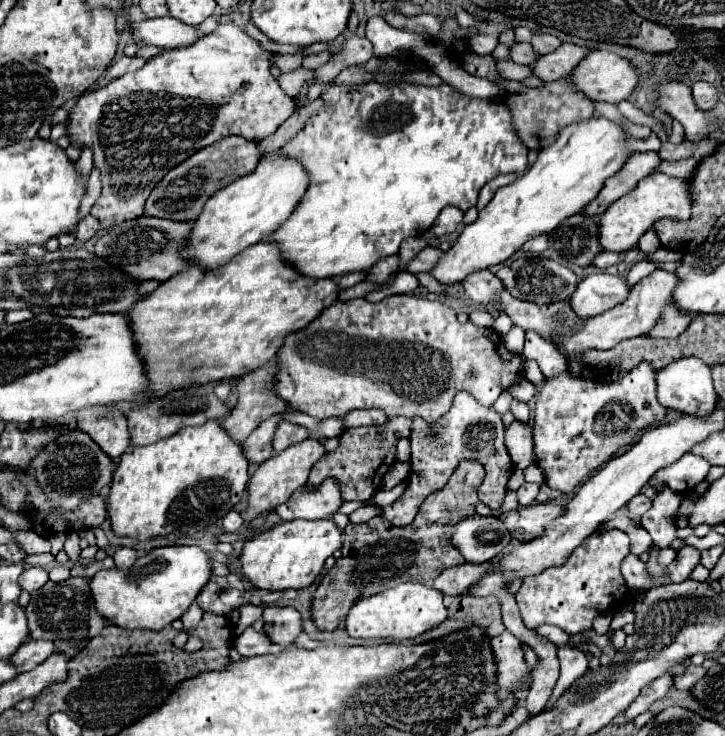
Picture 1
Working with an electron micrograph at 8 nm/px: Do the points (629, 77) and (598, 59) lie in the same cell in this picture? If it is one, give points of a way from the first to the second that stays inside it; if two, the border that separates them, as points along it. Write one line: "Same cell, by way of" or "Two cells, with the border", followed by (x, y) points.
Same cell, by way of (614, 69)

